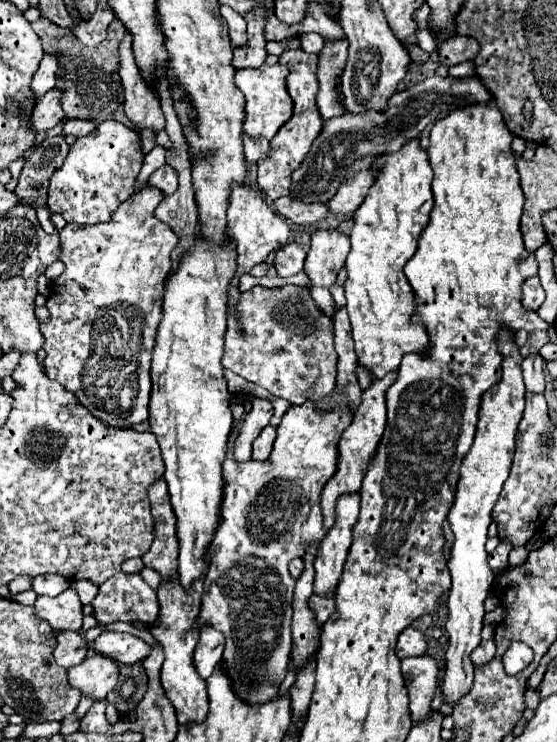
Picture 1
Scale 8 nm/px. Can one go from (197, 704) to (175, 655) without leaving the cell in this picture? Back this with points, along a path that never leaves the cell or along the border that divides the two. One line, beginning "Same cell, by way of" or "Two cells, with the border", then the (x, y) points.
Same cell, by way of (178, 677)

